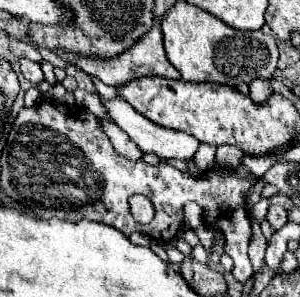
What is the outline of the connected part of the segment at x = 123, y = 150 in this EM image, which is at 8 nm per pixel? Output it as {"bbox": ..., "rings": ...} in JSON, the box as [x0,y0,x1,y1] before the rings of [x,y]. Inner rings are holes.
{"bbox":[102,120,144,162],"rings":[[[102,120],[102,128],[104,128],[104,132],[108,134],[108,138],[110,138],[114,150],[116,150],[120,156],[124,156],[126,160],[132,160],[132,162],[142,160],[144,152],[142,152],[140,148],[136,148],[136,144],[130,140],[130,136],[126,136],[126,132],[124,132],[122,128],[116,128],[116,124],[106,122],[106,120]]]}

